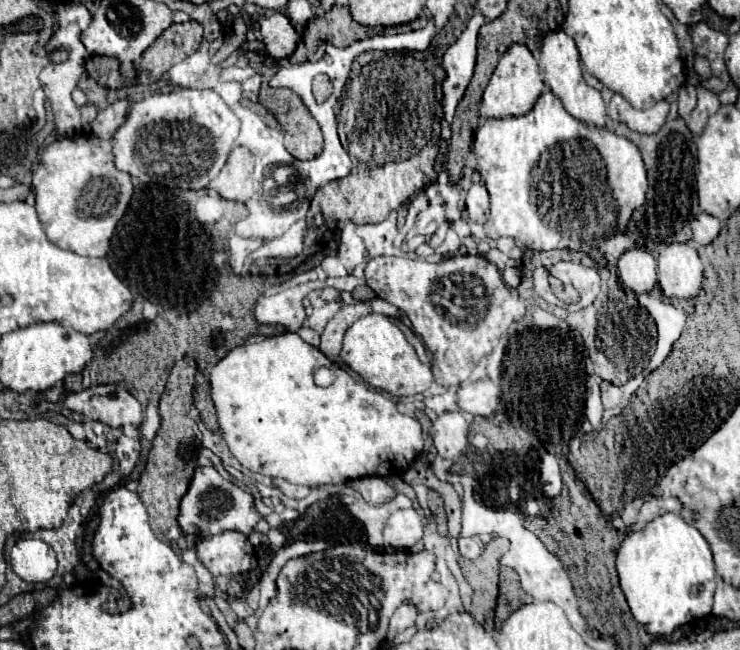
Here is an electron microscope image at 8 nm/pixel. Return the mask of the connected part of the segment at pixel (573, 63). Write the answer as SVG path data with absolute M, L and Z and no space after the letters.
M562 29L552 31L546 35L542 49L540 49L540 71L544 77L544 83L552 89L552 93L556 93L556 97L562 101L564 109L578 121L584 121L588 125L596 125L596 127L604 127L606 125L606 107L604 101L600 97L600 91L592 89L590 85L586 85L584 77L582 77L582 65L580 65L580 57L578 57L578 49L572 37L568 37Z

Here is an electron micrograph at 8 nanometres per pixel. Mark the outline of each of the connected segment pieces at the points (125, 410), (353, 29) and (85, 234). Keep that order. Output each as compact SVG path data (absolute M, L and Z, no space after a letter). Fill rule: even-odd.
M96 385L80 393L68 393L64 405L108 427L124 427L126 423L140 427L144 419L142 405L120 385Z
M332 7L322 17L312 19L304 31L304 41L308 47L316 45L318 39L336 47L348 47L350 43L366 37L368 29L352 19L348 7Z
M96 135L64 137L48 145L32 177L32 189L36 195L36 213L46 237L58 247L86 257L104 257L108 253L114 227L124 215L134 191L130 175L114 167L112 143ZM94 175L102 179L96 181Z

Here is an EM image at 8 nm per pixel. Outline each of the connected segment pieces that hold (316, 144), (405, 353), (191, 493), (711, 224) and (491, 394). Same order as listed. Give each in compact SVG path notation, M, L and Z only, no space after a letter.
M264 83L262 89L260 89L260 103L282 125L282 129L286 133L286 149L288 149L288 153L292 153L296 159L304 161L304 159L314 159L322 151L322 131L320 131L320 125L316 123L316 119L310 115L310 111L306 109L302 99L294 91L290 91L290 89L274 89L268 83Z
M378 313L360 317L354 325L348 327L340 357L372 387L384 389L396 397L424 393L432 383L430 365L424 365L418 359L414 347L406 341L404 333L388 317Z
M196 467L178 513L178 525L186 535L186 549L192 549L204 537L220 535L224 531L240 531L248 537L260 519L262 517L254 507L254 497L248 491L224 479L214 467Z
M700 213L692 219L692 233L698 245L708 245L718 237L720 221L708 213Z
M474 381L464 383L458 389L458 405L462 411L472 415L488 417L494 413L500 401L500 387L494 381Z

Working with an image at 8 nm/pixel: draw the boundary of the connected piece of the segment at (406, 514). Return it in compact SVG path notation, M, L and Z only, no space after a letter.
M416 509L396 511L384 527L384 539L394 549L410 549L414 543L422 539L422 535L424 527L420 523Z

